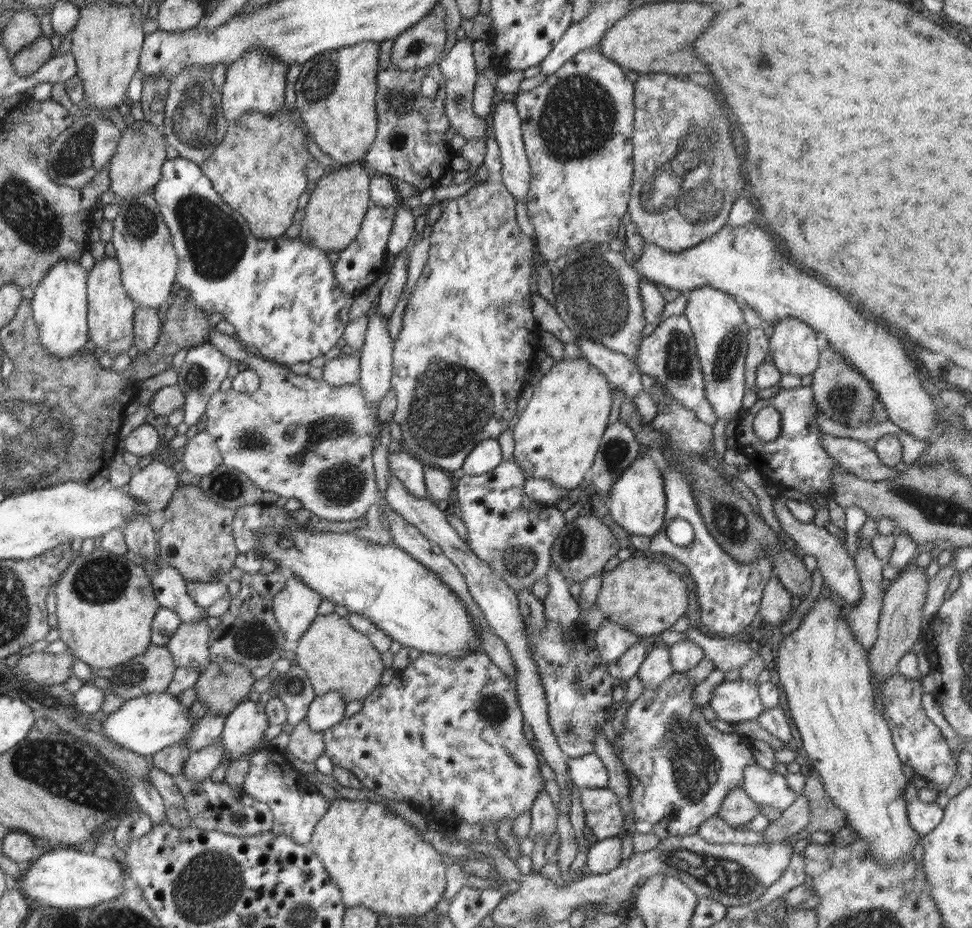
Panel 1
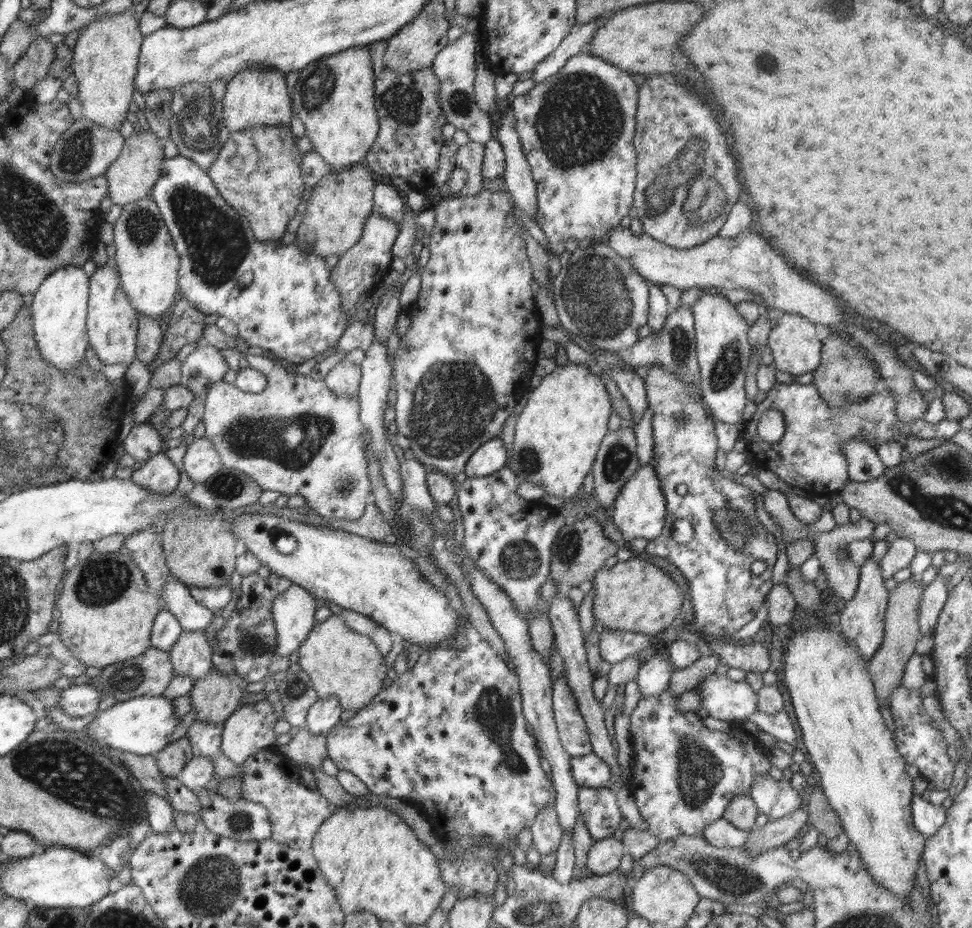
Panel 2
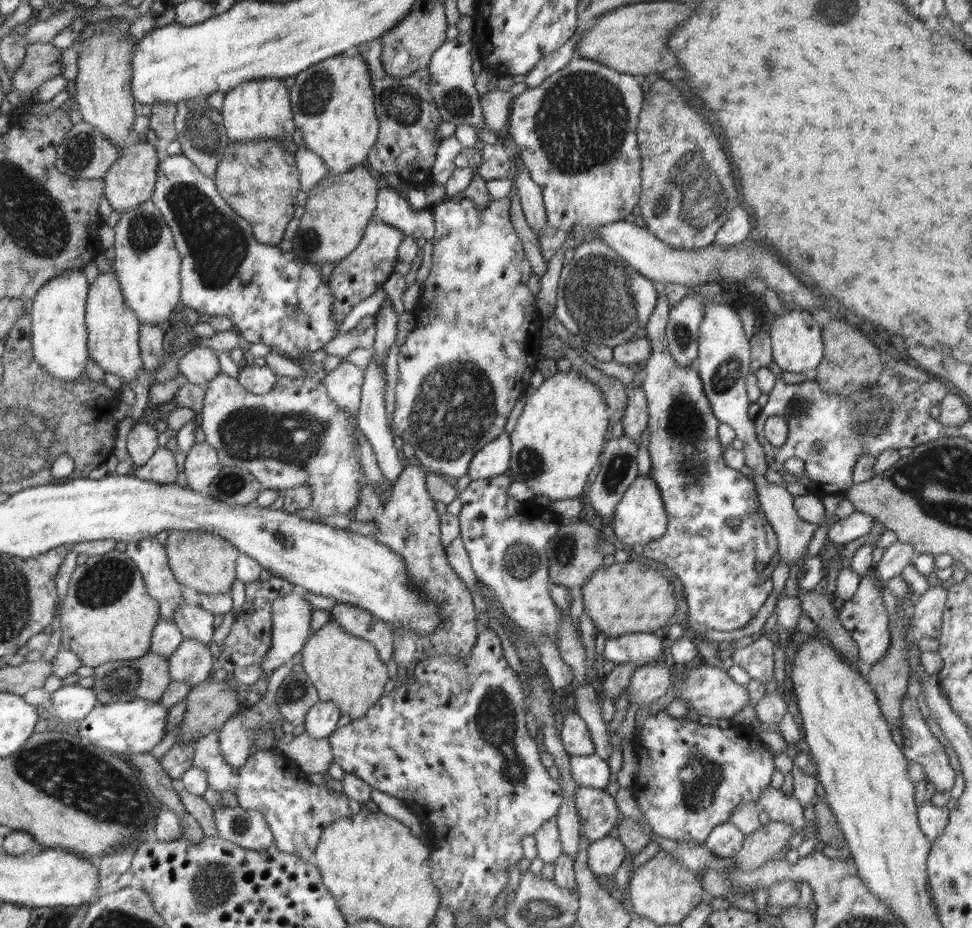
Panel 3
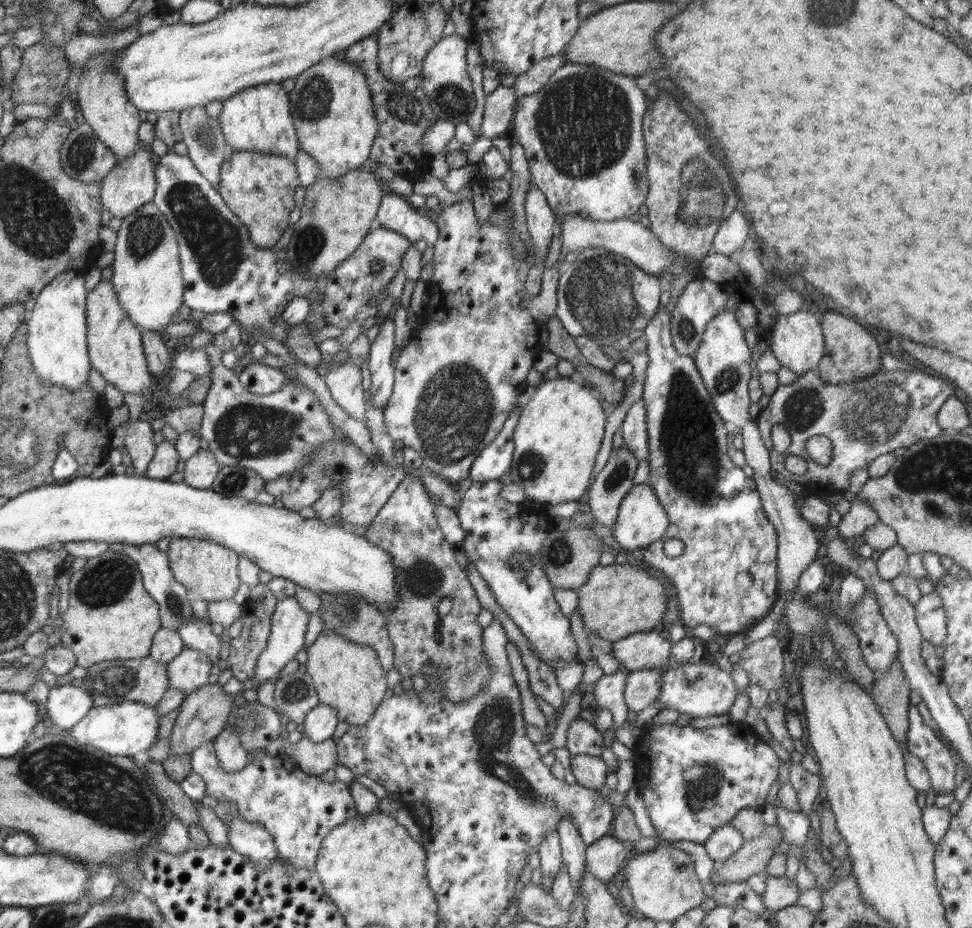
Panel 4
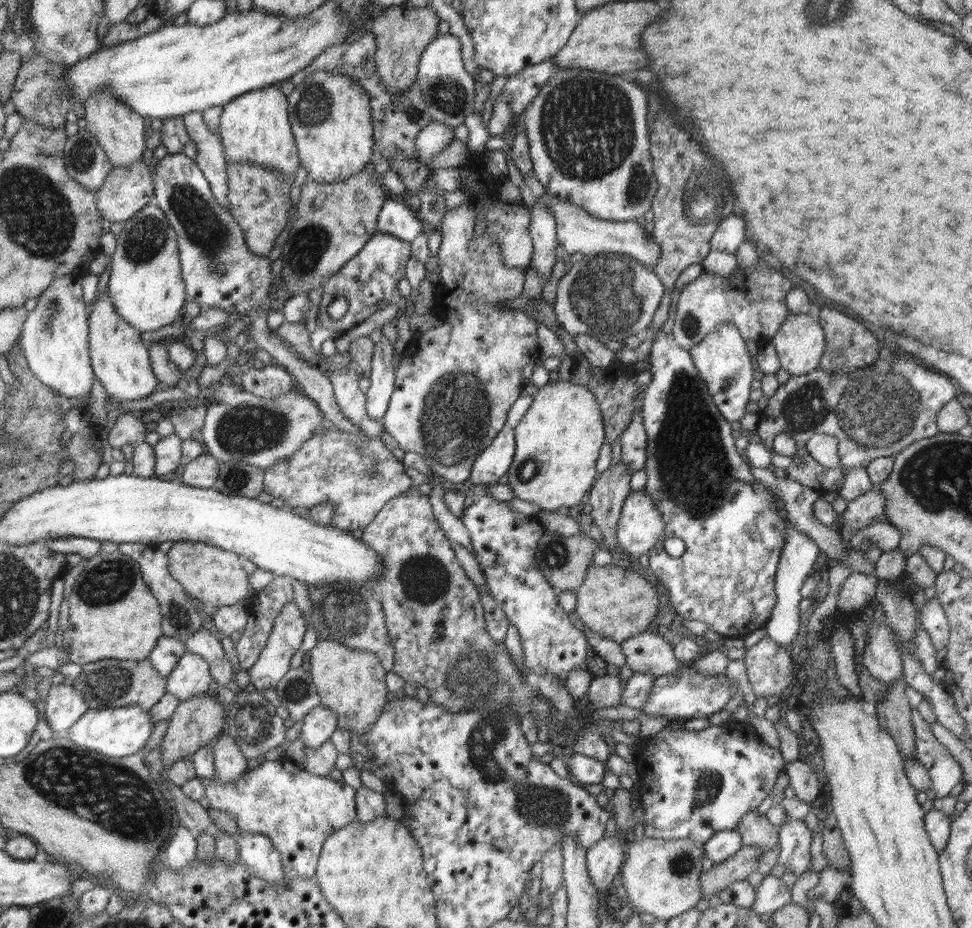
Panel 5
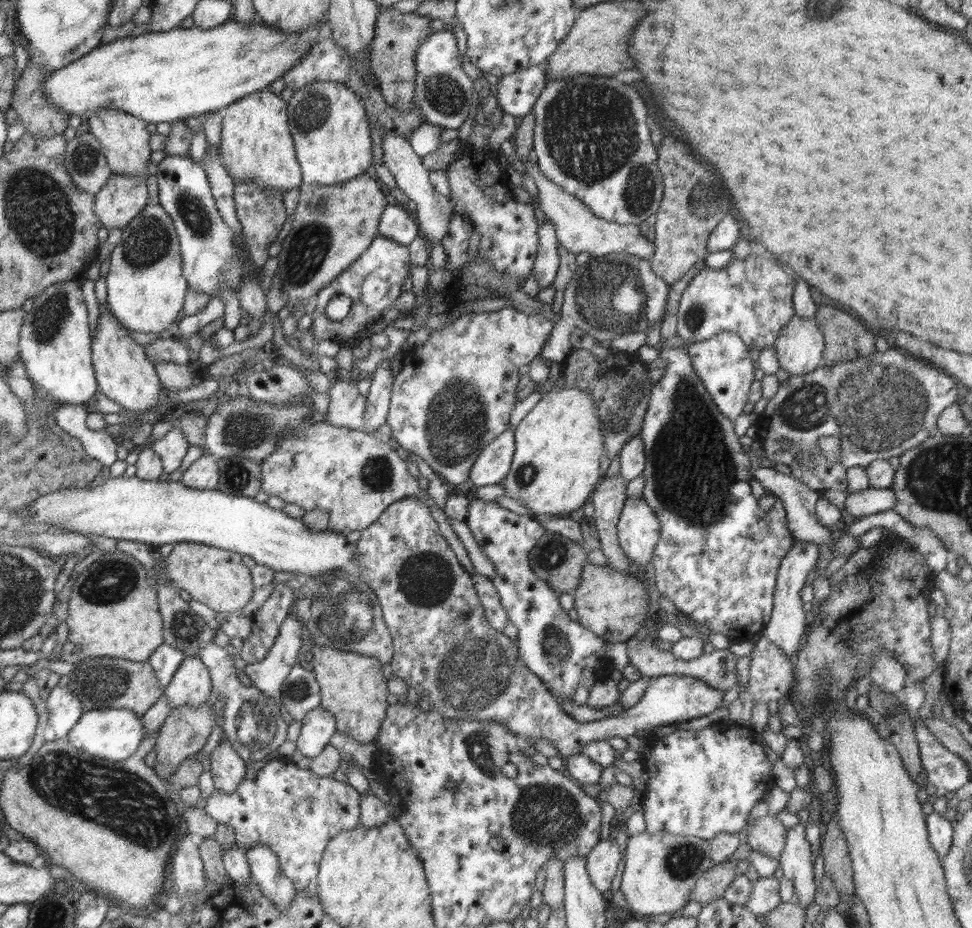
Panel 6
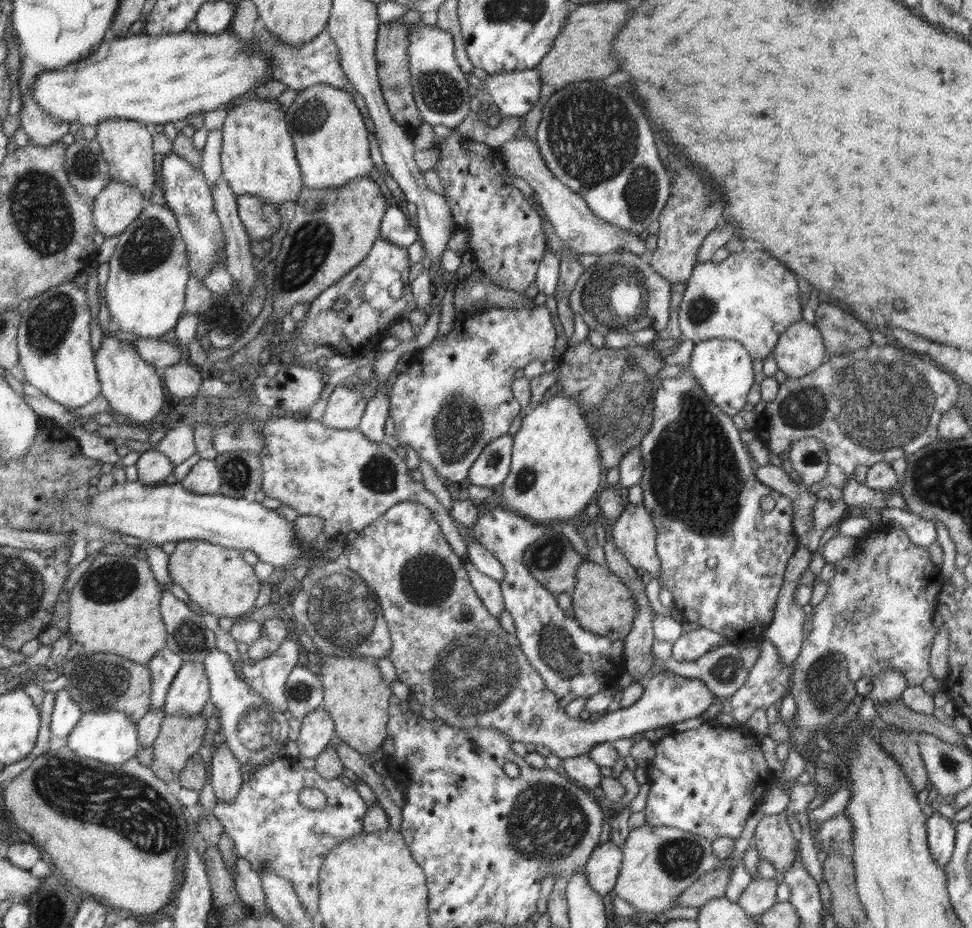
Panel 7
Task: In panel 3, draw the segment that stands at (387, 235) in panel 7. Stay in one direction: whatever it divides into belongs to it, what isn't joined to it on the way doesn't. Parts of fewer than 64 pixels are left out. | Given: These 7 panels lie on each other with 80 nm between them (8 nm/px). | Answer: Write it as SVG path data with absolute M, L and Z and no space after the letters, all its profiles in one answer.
M382 184L378 190L375 219L401 230L404 236L412 240L424 238L432 240L435 234L435 224L431 208L414 211L408 202L399 196L398 190Z

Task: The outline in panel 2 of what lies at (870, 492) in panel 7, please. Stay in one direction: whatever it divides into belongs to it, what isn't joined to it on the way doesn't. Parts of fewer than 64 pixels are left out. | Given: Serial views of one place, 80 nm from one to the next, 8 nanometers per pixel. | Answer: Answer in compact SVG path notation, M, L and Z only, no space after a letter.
M862 516L856 523L847 522L838 524L834 530L828 532L815 532L809 538L814 542L813 554L820 560L822 572L822 587L829 586L830 591L836 596L844 598L845 601L852 600L859 587L859 568L854 565L852 559L847 555L847 547L851 542L868 541L874 532L875 523Z

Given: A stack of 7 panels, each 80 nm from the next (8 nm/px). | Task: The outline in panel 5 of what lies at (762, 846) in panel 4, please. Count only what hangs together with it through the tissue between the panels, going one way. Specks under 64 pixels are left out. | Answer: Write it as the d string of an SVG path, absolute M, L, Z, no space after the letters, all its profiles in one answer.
M758 845L743 846L736 854L714 864L706 873L701 873L699 882L703 898L716 900L720 891L730 886L735 880L746 880L752 872L757 871L760 855L766 849Z

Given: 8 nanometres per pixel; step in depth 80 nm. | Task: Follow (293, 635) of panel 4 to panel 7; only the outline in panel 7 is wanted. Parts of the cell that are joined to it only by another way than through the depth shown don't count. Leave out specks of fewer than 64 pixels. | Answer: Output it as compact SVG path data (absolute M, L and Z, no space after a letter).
M291 634L274 654L256 661L245 658L242 664L242 682L254 690L262 700L279 711L286 711L288 700L285 686L290 672L298 665L300 643Z

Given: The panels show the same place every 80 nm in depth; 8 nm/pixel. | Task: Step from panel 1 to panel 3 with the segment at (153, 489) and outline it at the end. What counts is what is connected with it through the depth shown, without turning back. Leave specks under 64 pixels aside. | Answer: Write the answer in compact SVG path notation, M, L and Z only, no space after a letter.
M158 447L154 455L142 466L137 466L133 476L158 484L172 484L176 480L175 454L165 447Z

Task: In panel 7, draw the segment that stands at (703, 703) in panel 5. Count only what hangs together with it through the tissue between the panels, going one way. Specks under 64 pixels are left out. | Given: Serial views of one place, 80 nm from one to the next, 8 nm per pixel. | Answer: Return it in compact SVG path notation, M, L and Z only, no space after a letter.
M399 502L391 506L380 518L377 518L371 525L366 526L366 528L363 528L355 539L350 542L345 542L342 560L350 570L353 570L360 578L363 578L366 586L372 589L378 597L381 616L383 616L387 622L387 627L392 639L391 650L387 658L396 668L397 680L407 684L410 688L411 696L414 696L420 705L430 706L436 716L449 726L462 728L464 730L470 730L470 728L498 730L498 732L503 734L504 738L508 738L508 741L511 743L521 742L524 744L530 743L546 746L546 748L550 748L551 752L562 760L586 755L593 746L600 743L614 744L617 740L631 738L637 733L645 733L651 736L657 728L674 726L676 723L704 716L706 710L708 710L714 702L715 696L708 690L706 684L699 679L678 676L670 671L656 671L651 674L647 684L644 686L642 697L640 697L635 704L632 704L632 706L618 709L612 713L606 712L602 716L594 717L589 721L584 721L579 718L568 718L565 708L558 706L554 694L548 690L540 674L536 673L536 670L532 669L532 666L528 663L526 655L524 655L522 649L520 649L520 643L516 635L502 629L498 619L488 612L485 604L476 594L474 587L471 585L467 570L463 565L463 560L460 559L457 554L454 554L451 544L444 538L440 525L437 520L433 518L431 510L428 510L423 504L418 502Z

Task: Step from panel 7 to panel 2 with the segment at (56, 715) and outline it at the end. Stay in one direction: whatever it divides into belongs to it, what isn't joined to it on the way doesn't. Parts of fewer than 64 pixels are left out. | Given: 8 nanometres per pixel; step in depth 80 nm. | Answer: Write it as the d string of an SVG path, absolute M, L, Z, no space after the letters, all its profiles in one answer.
M73 685L59 693L60 701L58 701L58 708L61 708L64 714L73 719L97 712L102 700L101 692L91 688L89 685Z

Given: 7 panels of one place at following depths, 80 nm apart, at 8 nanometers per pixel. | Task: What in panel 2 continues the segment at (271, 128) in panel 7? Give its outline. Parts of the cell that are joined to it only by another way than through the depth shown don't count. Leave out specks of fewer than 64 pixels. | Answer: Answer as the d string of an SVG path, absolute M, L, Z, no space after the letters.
M254 65L242 69L231 78L231 81L227 82L226 92L221 103L224 125L230 133L259 126L282 125L290 127L292 100L288 96L285 76L286 74L279 70L262 69Z

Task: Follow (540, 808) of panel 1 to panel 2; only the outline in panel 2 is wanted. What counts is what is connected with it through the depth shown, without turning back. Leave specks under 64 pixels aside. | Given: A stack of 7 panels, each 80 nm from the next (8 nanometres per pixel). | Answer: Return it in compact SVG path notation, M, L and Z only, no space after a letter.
M554 808L541 810L529 827L532 831L533 844L541 855L546 856L558 848L563 837L563 828Z

